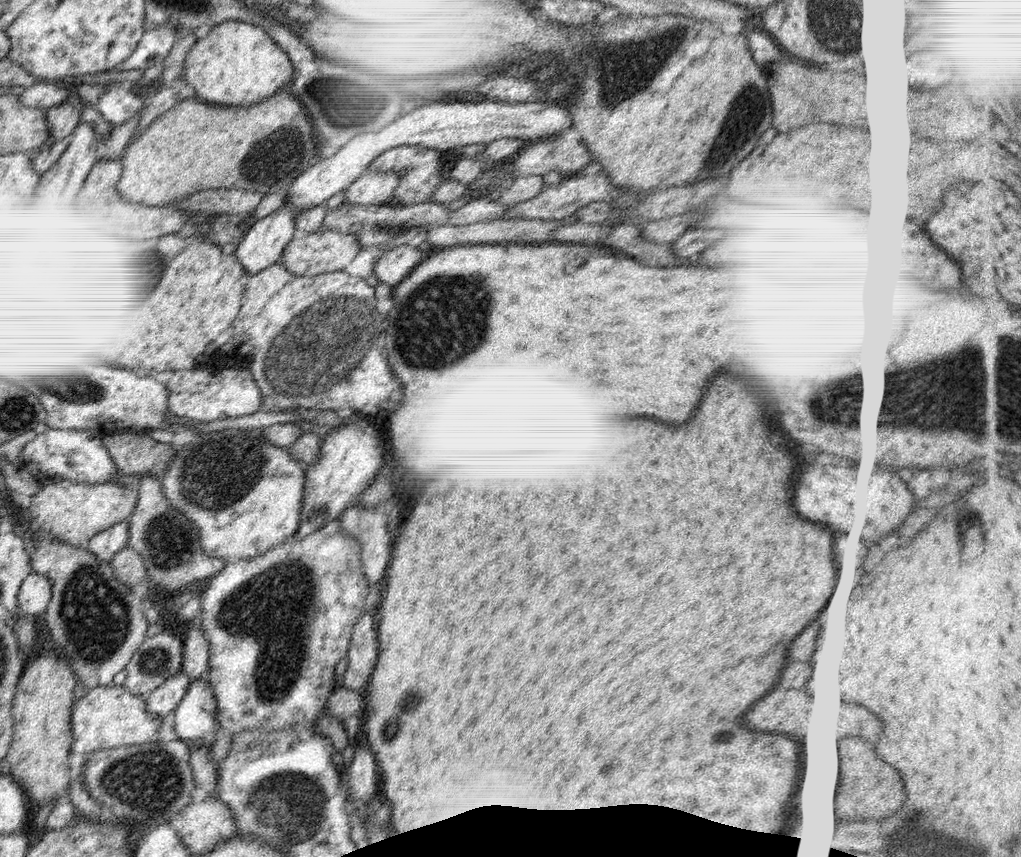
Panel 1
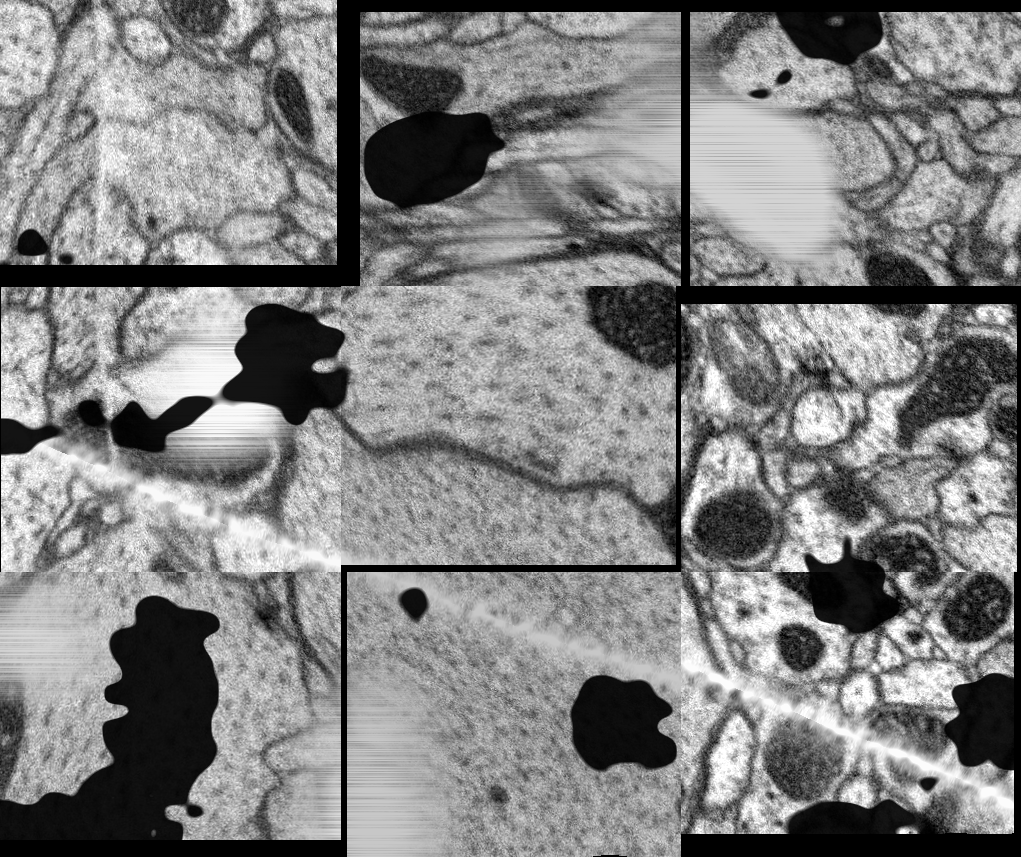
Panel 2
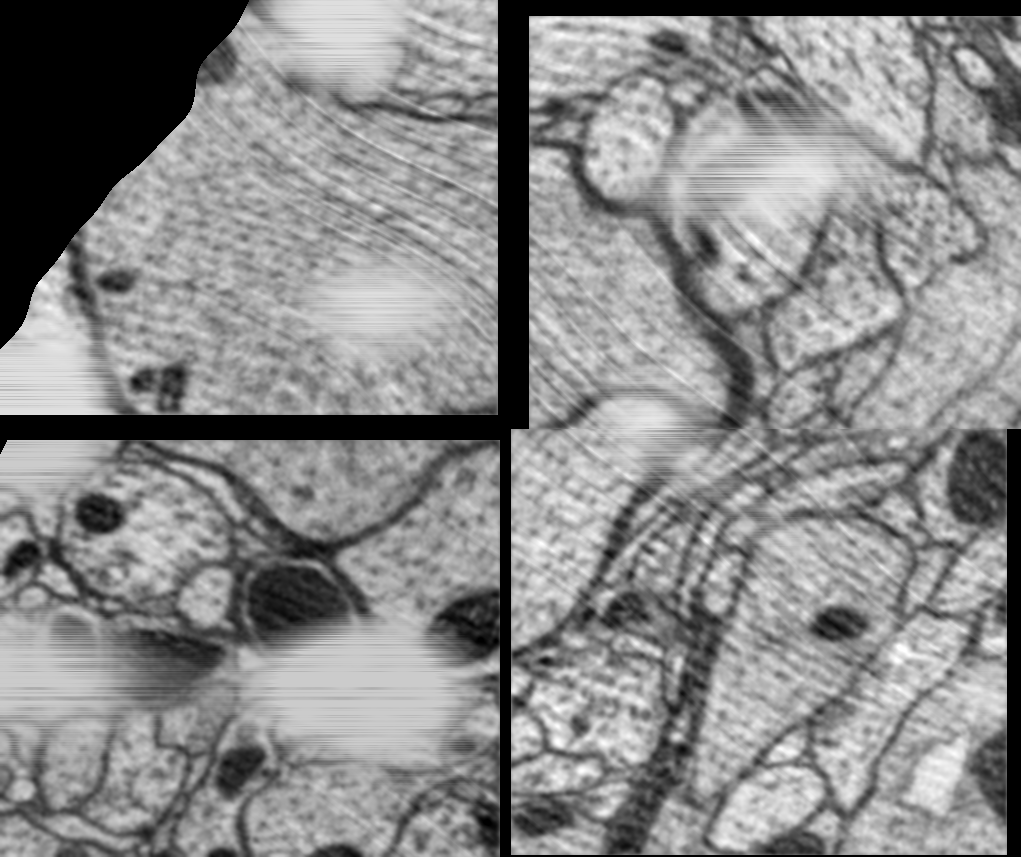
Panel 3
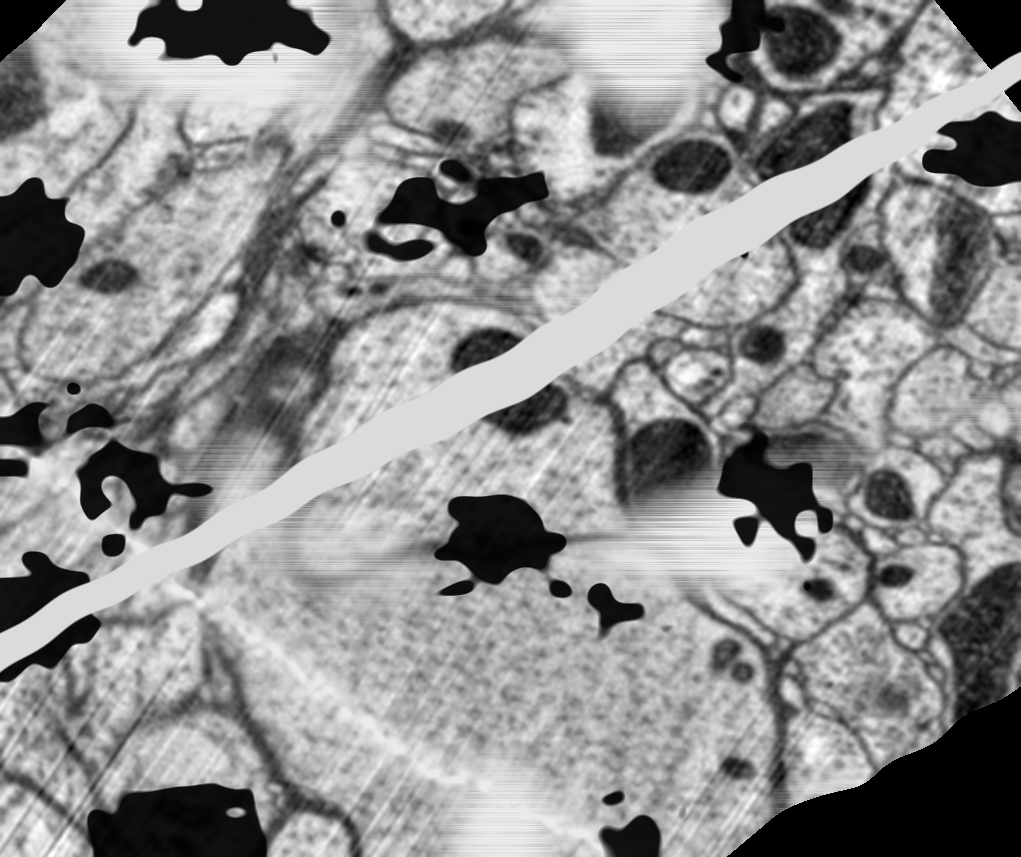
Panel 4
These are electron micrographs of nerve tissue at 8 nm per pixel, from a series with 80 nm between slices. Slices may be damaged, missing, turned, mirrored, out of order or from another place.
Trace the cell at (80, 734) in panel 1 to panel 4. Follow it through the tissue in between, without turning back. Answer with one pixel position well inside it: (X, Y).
(909, 584)

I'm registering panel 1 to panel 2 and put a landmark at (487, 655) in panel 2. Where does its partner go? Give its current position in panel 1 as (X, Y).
(632, 607)

